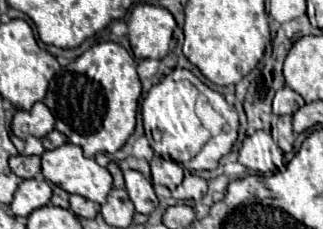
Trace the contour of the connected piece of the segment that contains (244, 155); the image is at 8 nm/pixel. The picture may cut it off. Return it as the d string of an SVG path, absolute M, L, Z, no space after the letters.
M259 130L242 142L238 161L252 172L275 173L286 169L284 153L270 133Z

